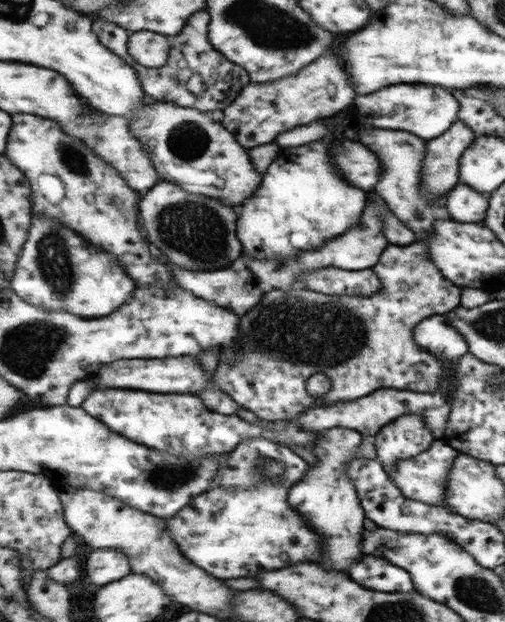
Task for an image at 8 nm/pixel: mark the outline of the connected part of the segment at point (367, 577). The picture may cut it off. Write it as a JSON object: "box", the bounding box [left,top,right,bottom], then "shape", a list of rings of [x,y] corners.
{"box":[346,556,414,592],"shape":[[[364,556],[356,566],[352,566],[352,574],[346,574],[360,586],[378,592],[411,592],[414,583],[408,572],[395,564],[388,564],[386,559]]]}

